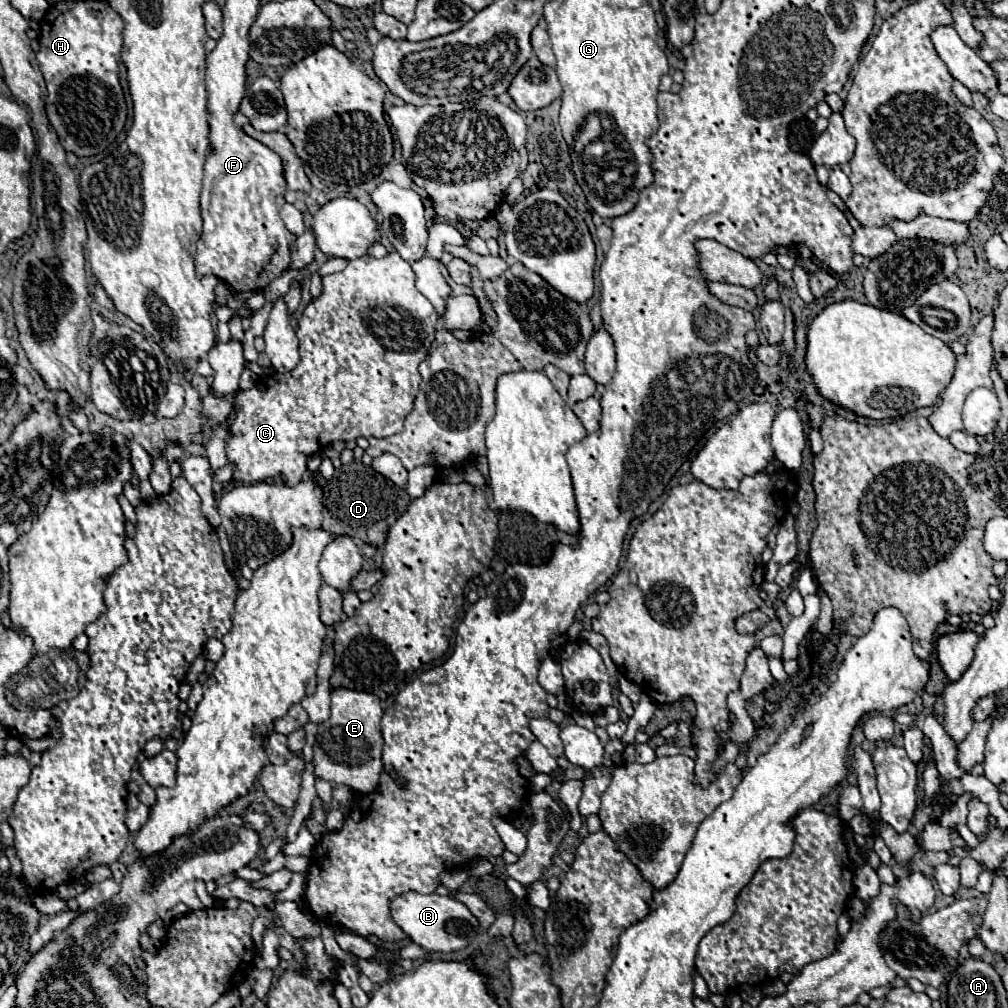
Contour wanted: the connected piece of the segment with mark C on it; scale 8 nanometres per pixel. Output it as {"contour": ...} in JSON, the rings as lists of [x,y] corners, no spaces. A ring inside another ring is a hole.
{"contour":[[[396,251],[388,253],[382,259],[376,259],[372,255],[364,255],[360,259],[348,261],[348,267],[344,271],[326,275],[322,279],[322,295],[318,299],[312,299],[304,307],[302,317],[298,321],[298,331],[296,331],[296,337],[300,341],[300,363],[298,363],[298,367],[292,369],[292,371],[288,371],[288,373],[274,373],[274,375],[262,379],[256,387],[252,387],[248,391],[240,391],[236,395],[236,401],[234,401],[236,419],[230,425],[232,437],[228,437],[228,449],[226,449],[228,459],[236,465],[234,477],[238,481],[244,481],[244,483],[256,483],[256,481],[264,481],[266,477],[284,475],[286,481],[288,481],[288,485],[296,485],[296,483],[300,483],[300,479],[304,475],[304,471],[298,471],[298,453],[304,453],[306,457],[310,457],[312,453],[322,451],[332,441],[354,441],[356,437],[366,437],[368,439],[368,437],[388,437],[388,435],[400,433],[406,415],[412,411],[412,401],[416,399],[418,383],[420,383],[418,365],[428,355],[428,349],[430,349],[430,345],[434,341],[436,325],[438,325],[438,313],[436,313],[436,309],[414,287],[414,273],[410,269],[410,263],[404,261]]]}

